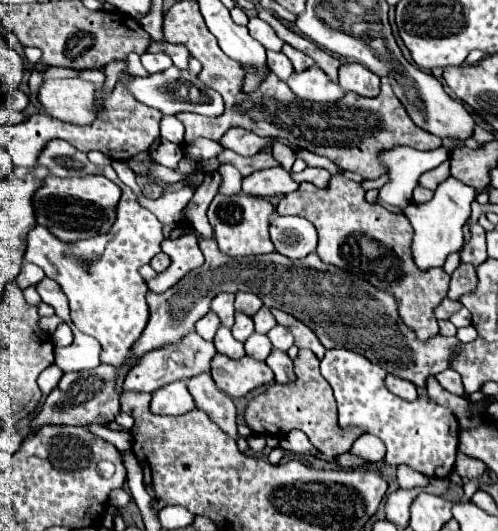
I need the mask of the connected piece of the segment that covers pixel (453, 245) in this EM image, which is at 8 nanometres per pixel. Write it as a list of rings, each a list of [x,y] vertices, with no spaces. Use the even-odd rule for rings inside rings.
[[[448,177],[444,179],[436,191],[432,201],[428,203],[410,203],[406,207],[406,217],[410,219],[412,227],[414,227],[414,243],[412,243],[412,255],[416,265],[424,271],[430,267],[442,267],[444,259],[458,251],[462,247],[462,225],[466,223],[466,219],[470,217],[470,205],[476,199],[480,191],[478,189],[470,189],[470,185],[458,181],[456,177]]]

